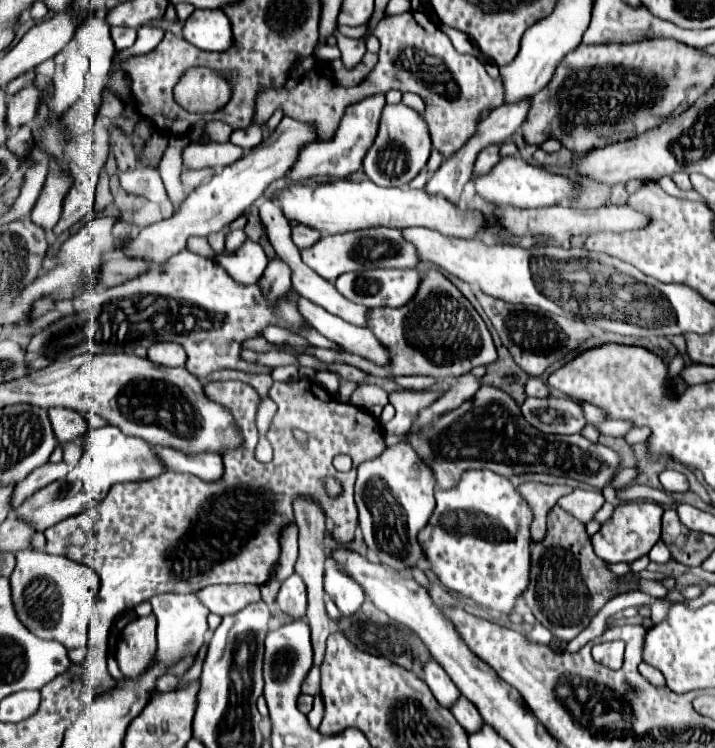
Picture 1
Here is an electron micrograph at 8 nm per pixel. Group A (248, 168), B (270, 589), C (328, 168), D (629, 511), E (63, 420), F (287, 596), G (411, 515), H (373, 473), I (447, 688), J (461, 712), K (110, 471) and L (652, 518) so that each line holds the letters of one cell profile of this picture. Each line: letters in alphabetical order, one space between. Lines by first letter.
A
B
C
D L
E
F
G H
I
J
K

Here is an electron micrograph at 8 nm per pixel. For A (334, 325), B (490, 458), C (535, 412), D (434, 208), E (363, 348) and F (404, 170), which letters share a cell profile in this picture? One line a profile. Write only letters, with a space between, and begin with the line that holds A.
A E
B
C
D
F

